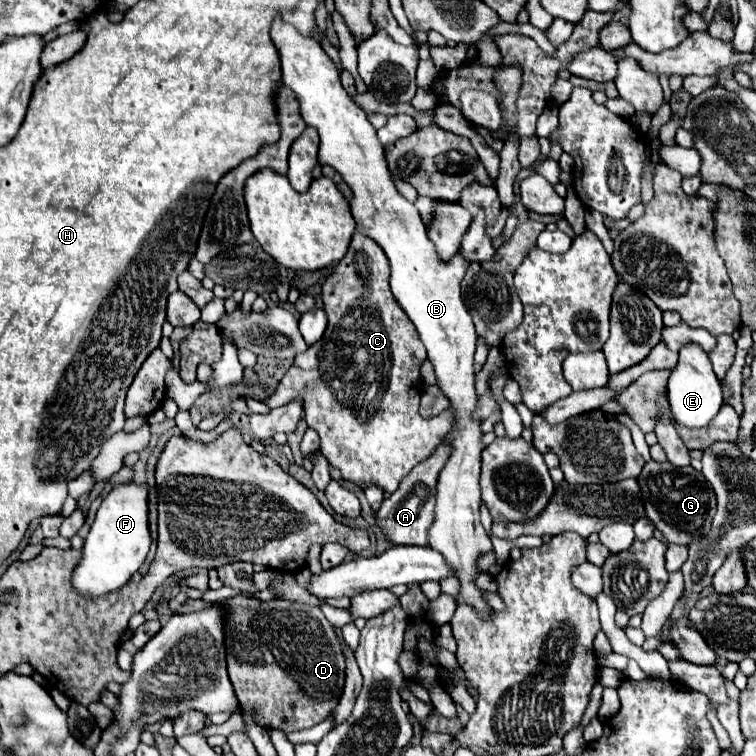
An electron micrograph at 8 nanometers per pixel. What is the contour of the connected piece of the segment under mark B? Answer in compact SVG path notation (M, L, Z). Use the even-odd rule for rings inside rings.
M275 18L271 38L281 56L283 84L297 94L303 120L309 126L315 126L319 132L321 144L317 160L321 166L329 164L343 176L343 180L347 180L347 186L353 192L351 214L357 222L357 230L373 238L383 248L391 266L391 292L409 320L415 324L419 338L425 344L427 360L433 364L437 386L449 400L449 410L455 416L455 426L443 436L443 442L451 446L451 456L437 478L435 512L427 530L427 538L429 546L443 556L445 564L453 570L453 576L461 582L457 604L473 606L477 616L487 620L495 610L487 604L483 590L475 584L479 574L479 556L493 550L491 540L487 538L479 520L479 468L481 452L485 446L481 440L483 420L475 418L475 408L479 402L473 368L477 334L459 292L459 284L469 262L461 256L453 256L451 260L441 260L437 256L435 244L427 236L419 210L397 192L391 180L383 144L379 142L375 128L367 120L365 112L355 106L351 96L341 86L339 72L331 58L323 52L321 44L311 36L301 36L281 18Z

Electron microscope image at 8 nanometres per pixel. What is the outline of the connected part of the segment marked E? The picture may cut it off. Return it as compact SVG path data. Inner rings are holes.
M685 344L679 350L679 364L675 368L675 372L671 372L669 376L669 404L671 404L671 412L675 416L675 420L679 424L683 424L685 428L703 428L705 424L709 424L721 404L721 382L717 380L709 354L703 352L703 348L699 348L699 344Z

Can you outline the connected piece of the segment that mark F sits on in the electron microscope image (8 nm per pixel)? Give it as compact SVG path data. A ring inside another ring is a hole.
M125 482L115 486L101 502L97 516L85 538L83 558L73 572L73 586L77 592L89 596L101 596L121 588L145 562L151 546L149 534L149 508L147 508L147 484Z

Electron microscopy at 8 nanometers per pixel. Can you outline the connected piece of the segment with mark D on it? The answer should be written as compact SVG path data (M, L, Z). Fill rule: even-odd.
M235 596L227 600L229 616L225 624L225 644L227 644L227 670L239 700L241 712L251 714L255 724L267 730L305 730L323 722L343 694L345 684L345 658L341 652L339 638L333 632L333 626L323 618L323 612L317 606L269 600L259 602L255 598Z

